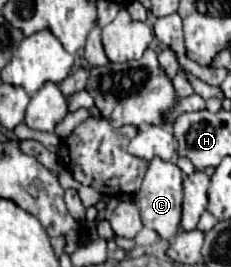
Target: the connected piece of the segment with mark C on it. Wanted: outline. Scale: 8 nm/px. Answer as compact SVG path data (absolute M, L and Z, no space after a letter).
M152 159L138 193L140 203L140 217L144 227L152 227L162 239L170 239L180 231L180 217L182 217L182 171L162 159Z

